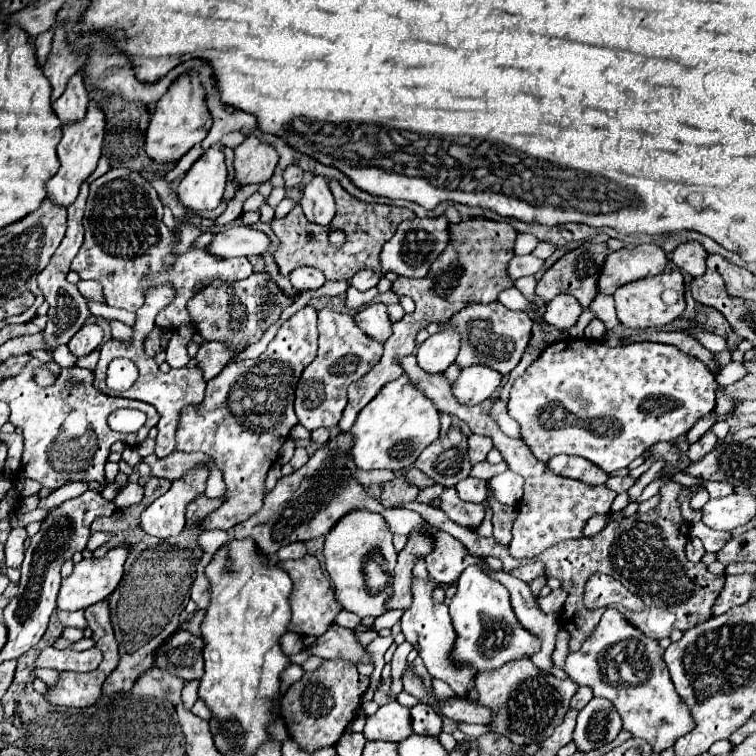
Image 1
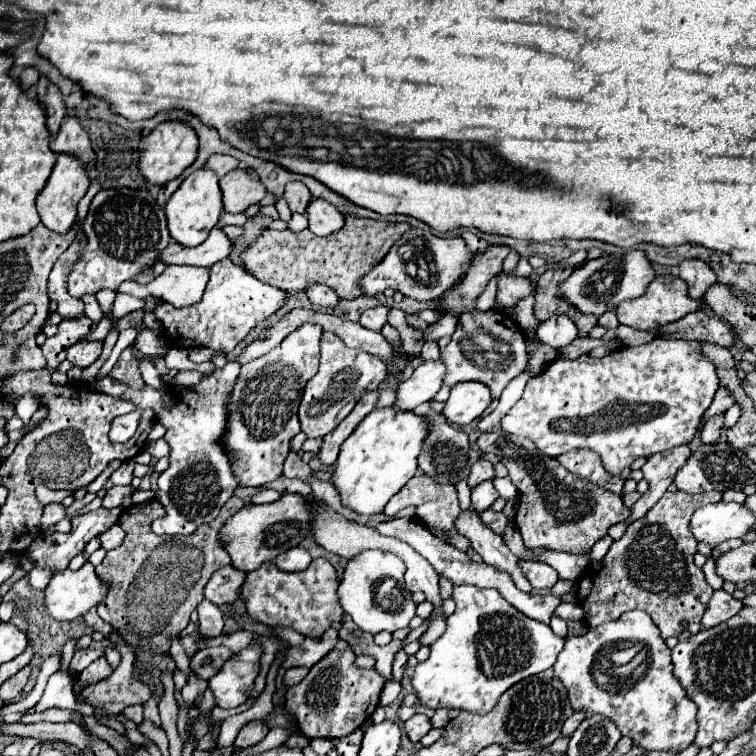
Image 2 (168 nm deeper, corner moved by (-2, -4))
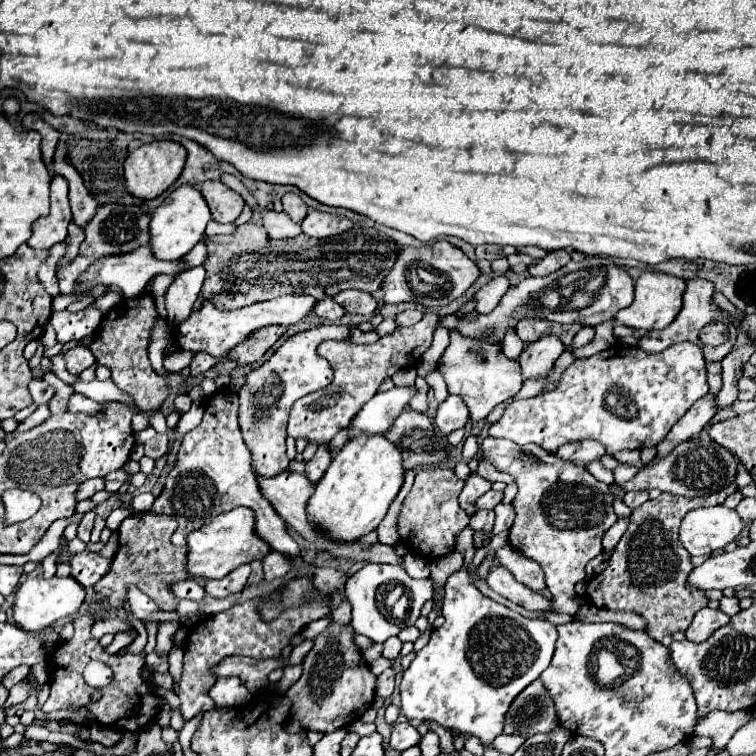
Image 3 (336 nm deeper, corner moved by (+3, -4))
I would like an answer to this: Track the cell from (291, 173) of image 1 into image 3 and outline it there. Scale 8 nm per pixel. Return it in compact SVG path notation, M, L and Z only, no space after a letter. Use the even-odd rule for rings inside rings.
M286 193L282 197L284 203L284 213L294 221L294 223L302 223L304 217L308 215L308 207L306 203L296 195L296 193Z

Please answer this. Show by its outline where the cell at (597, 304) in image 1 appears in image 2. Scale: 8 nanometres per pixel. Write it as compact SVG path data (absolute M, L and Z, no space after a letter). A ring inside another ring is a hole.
M619 325L617 329L615 329L615 333L617 333L617 337L623 341L623 343L627 343L627 345L641 345L641 343L649 343L649 341L653 341L655 339L655 335L649 331L649 333L643 333L643 331L635 331L635 329L631 329L631 327L625 327L625 325Z

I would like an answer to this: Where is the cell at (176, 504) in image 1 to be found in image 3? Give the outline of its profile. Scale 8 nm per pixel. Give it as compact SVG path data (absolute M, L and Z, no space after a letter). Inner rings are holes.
M216 391L204 407L204 419L200 427L192 429L184 435L178 463L170 471L166 487L162 495L154 501L152 513L164 513L178 521L178 529L172 535L172 543L176 547L184 547L186 533L190 529L198 529L210 523L218 513L230 511L234 507L248 507L254 511L254 531L256 535L268 543L268 547L276 553L282 553L296 561L300 557L300 549L296 541L286 533L286 523L274 513L274 507L258 493L256 475L250 469L250 451L242 439L240 425L238 425L238 395L228 391Z

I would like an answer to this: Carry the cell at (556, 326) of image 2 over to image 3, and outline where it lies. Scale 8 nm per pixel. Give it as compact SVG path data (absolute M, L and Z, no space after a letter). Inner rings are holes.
M542 337L534 345L528 345L520 355L522 377L524 379L546 377L562 351L564 345L556 337Z

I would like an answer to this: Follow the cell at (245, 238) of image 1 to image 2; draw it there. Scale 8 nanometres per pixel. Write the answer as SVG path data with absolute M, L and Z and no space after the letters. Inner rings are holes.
M215 226L211 229L209 237L197 245L197 247L185 247L179 245L175 241L171 241L167 245L167 249L163 249L163 253L159 255L167 265L175 263L175 265L199 265L199 267L211 267L217 261L229 259L233 251L233 241L223 233L221 227Z

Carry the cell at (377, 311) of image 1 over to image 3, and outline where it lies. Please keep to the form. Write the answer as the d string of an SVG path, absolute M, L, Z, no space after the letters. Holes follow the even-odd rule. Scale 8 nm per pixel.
M342 291L334 295L334 301L342 305L348 313L360 313L360 315L372 315L378 307L378 301L370 293L362 291Z

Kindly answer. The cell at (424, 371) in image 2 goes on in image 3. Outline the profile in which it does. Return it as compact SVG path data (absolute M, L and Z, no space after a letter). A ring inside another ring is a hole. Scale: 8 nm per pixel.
M394 387L386 393L376 393L350 421L348 425L348 439L356 435L378 435L390 429L394 417L408 407L408 401L416 393L414 387Z

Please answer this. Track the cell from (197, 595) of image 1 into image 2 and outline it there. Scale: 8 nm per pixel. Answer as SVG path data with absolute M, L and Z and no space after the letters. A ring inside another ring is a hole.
M227 565L217 569L209 583L205 585L205 599L209 599L215 605L223 605L223 603L231 603L237 597L237 589L241 587L241 583L245 581L245 573Z

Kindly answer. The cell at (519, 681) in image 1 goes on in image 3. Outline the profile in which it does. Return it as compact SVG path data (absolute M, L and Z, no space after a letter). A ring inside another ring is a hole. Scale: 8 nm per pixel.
M536 679L530 683L510 707L506 715L504 733L526 733L526 737L536 733L546 733L558 725L558 717L554 717L554 705L550 705L550 697L546 697L546 689Z

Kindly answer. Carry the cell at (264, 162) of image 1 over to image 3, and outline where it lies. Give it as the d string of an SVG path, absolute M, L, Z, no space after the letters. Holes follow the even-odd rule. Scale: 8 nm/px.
M204 181L200 191L216 223L232 223L244 209L244 199L222 181Z

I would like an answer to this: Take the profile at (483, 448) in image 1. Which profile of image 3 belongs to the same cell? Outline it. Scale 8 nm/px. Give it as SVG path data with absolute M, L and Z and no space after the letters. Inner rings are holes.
M470 473L470 477L466 479L466 485L464 485L462 493L460 493L460 507L472 517L474 511L476 511L476 499L482 497L490 487L492 487L490 481L482 479L476 473Z

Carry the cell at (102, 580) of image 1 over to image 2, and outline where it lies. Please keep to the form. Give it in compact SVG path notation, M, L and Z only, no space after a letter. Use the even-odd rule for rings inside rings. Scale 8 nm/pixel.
M87 561L79 571L65 569L63 573L57 573L49 581L49 585L45 589L45 607L47 607L49 615L55 617L57 621L73 621L73 619L85 615L91 607L97 607L107 597L109 589L111 589L111 585L107 581L103 581L95 573L93 565Z

